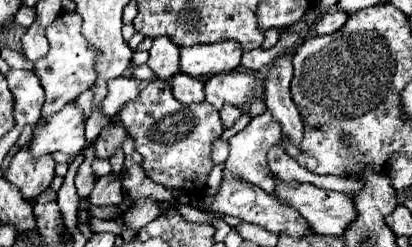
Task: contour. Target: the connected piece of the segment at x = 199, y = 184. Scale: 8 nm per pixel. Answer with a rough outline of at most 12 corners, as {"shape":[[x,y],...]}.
{"shape":[[149,82],[117,118],[153,182],[203,194],[211,104]]}

